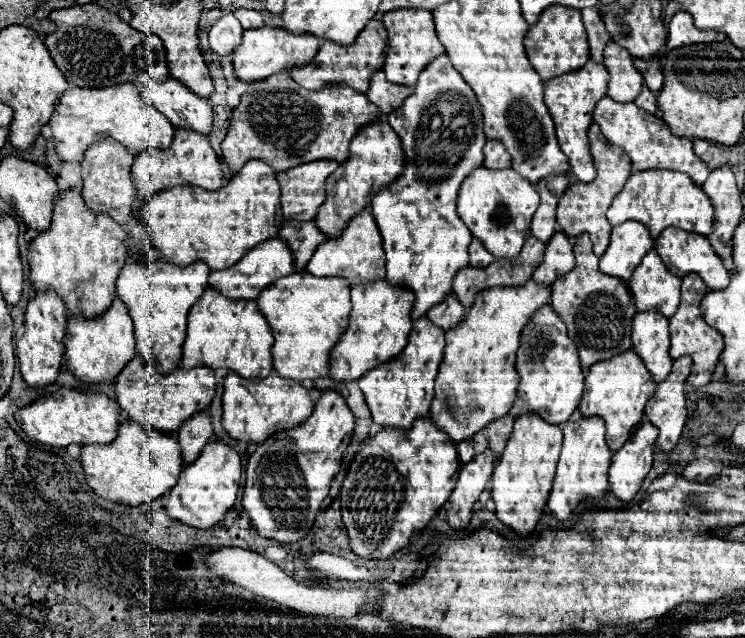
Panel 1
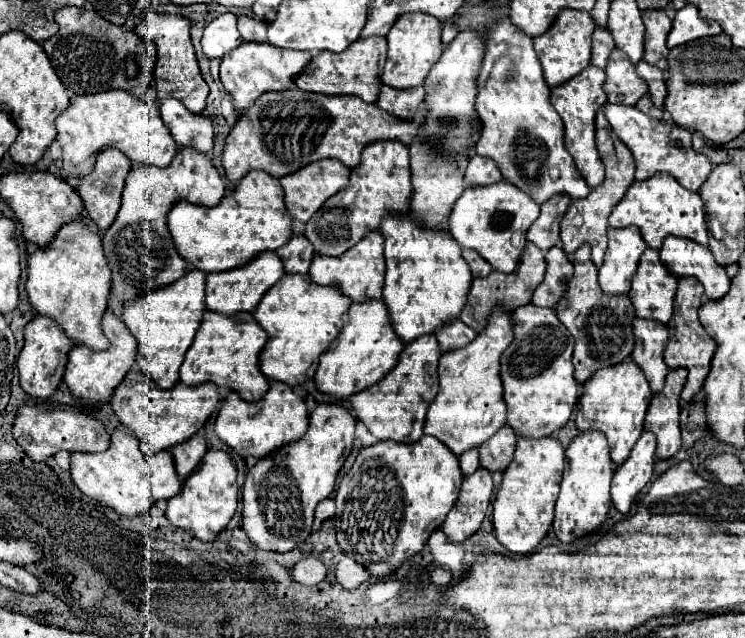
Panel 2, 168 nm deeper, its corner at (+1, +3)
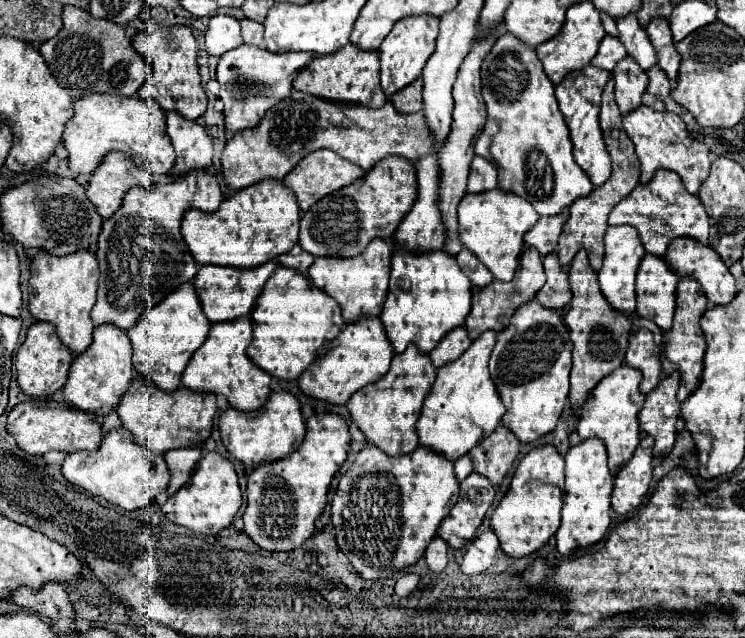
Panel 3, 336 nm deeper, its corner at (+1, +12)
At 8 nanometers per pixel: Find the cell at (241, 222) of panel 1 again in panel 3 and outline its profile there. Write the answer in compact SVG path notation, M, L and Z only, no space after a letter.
M261 180L259 184L237 190L215 212L185 210L181 234L199 264L255 268L293 248L299 236L299 206L291 188L283 182Z

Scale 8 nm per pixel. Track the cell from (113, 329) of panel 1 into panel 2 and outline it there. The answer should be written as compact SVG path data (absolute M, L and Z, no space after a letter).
M107 311L103 317L103 333L109 339L109 349L91 351L85 345L75 345L69 351L69 363L65 369L65 383L71 391L71 395L75 399L79 399L83 405L105 405L113 397L115 387L123 381L123 377L133 367L135 357L137 357L135 337L129 333L125 323L113 311Z

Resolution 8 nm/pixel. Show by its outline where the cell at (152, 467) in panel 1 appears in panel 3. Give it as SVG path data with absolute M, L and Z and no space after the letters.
M113 428L105 434L99 450L79 450L71 452L63 460L63 476L75 484L85 488L87 492L101 496L125 510L137 510L145 508L155 496L163 494L169 486L171 474L167 468L167 462L163 454L153 454L139 446L133 440L133 434L129 430Z

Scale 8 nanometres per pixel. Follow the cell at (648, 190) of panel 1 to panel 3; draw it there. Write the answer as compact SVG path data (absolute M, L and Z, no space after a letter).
M657 170L649 184L637 184L631 194L625 196L609 214L609 224L631 224L637 228L639 238L647 252L663 256L669 242L677 236L697 238L701 244L707 244L709 222L701 200L695 194L689 194L681 184L681 178L669 170Z

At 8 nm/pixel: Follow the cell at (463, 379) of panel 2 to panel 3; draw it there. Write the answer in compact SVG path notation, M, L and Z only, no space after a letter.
M487 330L477 340L473 340L473 344L457 360L439 366L437 380L425 398L423 412L417 420L419 444L439 448L439 454L447 456L449 460L457 460L457 456L469 452L481 438L489 436L501 422L505 406L487 368L495 342L497 332Z

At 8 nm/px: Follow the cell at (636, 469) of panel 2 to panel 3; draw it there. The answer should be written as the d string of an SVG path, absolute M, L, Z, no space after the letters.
M641 434L641 442L633 458L615 476L615 488L611 500L615 512L627 514L643 502L651 484L651 472L653 472L651 460L653 460L653 436Z

